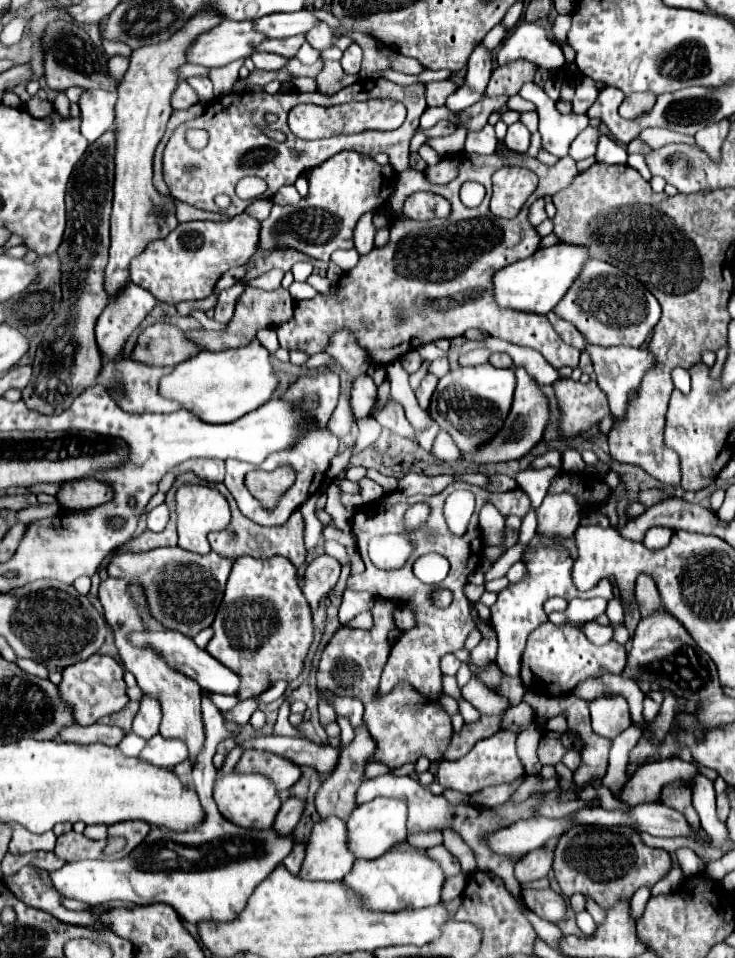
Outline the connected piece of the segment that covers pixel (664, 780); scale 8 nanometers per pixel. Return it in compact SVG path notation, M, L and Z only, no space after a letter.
M679 758L649 763L637 769L637 773L625 783L617 797L625 805L651 803L659 799L663 785L678 779L690 781L696 774L697 769L693 764Z

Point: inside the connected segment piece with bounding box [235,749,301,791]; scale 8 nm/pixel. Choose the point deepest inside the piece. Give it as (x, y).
(285, 773)

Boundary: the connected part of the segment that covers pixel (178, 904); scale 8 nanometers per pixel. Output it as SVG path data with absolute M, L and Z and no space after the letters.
M203 693L201 699L201 711L203 711L203 725L205 725L205 741L203 741L203 749L199 751L199 755L195 757L195 765L193 765L193 773L191 773L191 783L193 789L199 793L201 805L205 807L205 821L203 825L199 825L197 831L191 833L167 833L165 829L151 829L147 839L125 859L121 861L77 861L77 863L67 863L57 871L51 871L49 877L55 885L55 889L69 899L79 899L85 903L103 903L103 901L111 901L111 899L121 899L121 901L131 901L135 905L151 905L151 903L169 903L185 921L189 923L201 923L201 921L221 921L221 923L229 923L235 921L239 917L239 913L245 909L247 899L251 897L253 889L275 869L281 865L281 861L293 851L295 845L295 835L281 835L277 833L273 827L269 829L245 829L239 827L231 821L227 821L215 801L213 801L213 793L211 793L211 785L213 785L213 777L215 777L215 767L211 763L217 745L229 737L229 731L225 729L225 719L221 715L221 711L211 703L209 695Z

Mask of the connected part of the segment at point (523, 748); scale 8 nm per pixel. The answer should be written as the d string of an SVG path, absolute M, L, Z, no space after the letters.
M537 722L531 723L525 731L517 737L517 753L525 767L526 774L538 773L542 765L537 758L538 745L541 739L541 726Z

